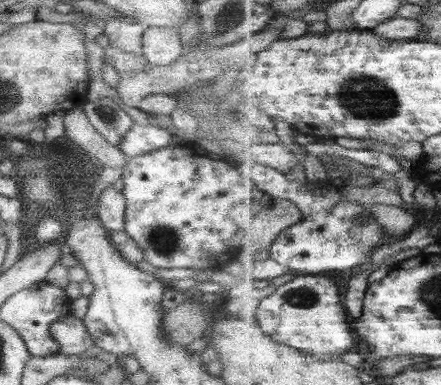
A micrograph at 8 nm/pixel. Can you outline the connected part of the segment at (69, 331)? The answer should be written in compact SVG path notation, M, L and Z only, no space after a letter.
M70 313L50 325L48 330L58 343L59 354L76 356L93 346L91 336L86 332L80 319Z

